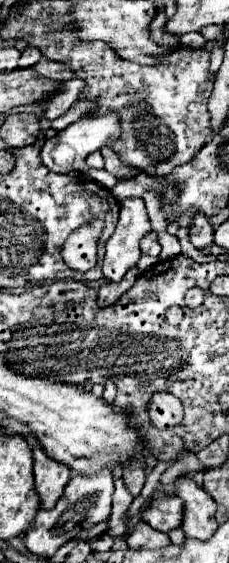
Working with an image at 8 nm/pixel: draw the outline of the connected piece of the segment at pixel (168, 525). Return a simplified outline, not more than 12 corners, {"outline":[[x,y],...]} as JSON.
{"outline":[[157,494],[143,512],[145,522],[159,532],[183,524],[183,500]]}

